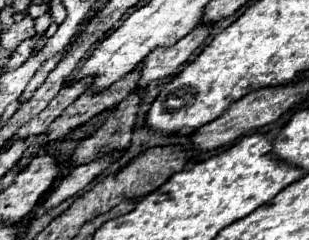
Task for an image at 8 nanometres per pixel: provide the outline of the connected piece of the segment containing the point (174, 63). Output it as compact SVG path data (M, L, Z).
M198 24L190 34L186 34L182 40L178 40L174 46L160 46L158 50L152 50L152 54L142 62L142 76L138 86L146 88L148 84L176 74L178 68L192 56L192 52L208 38L212 30L212 24Z

